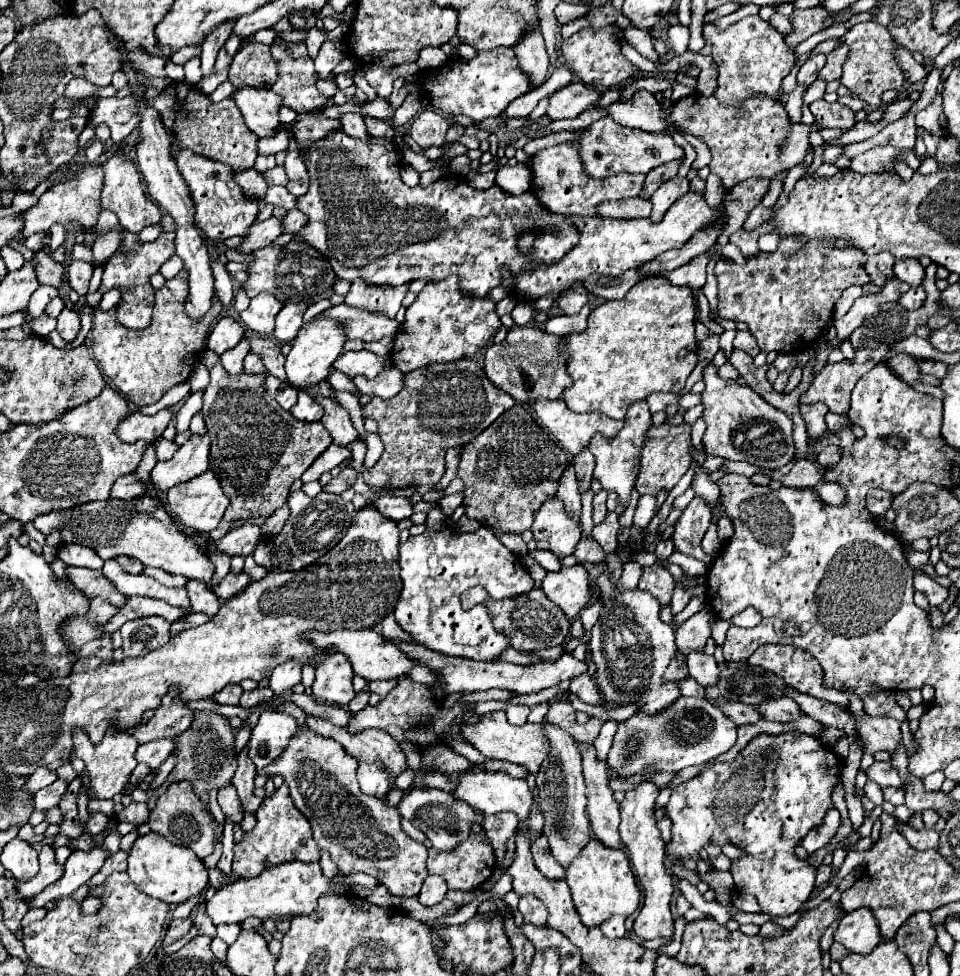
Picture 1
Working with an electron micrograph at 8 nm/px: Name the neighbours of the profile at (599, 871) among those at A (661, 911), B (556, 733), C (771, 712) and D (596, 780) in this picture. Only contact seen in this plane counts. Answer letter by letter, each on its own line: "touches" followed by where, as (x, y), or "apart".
A: touches (633, 870)
B: touches (578, 853)
C: apart
D: touches (605, 844)

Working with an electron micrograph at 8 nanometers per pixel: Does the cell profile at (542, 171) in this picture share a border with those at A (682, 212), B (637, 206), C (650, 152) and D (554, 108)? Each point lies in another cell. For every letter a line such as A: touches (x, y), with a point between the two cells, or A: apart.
A: touches (582, 216)
B: touches (614, 200)
C: touches (583, 162)
D: apart

